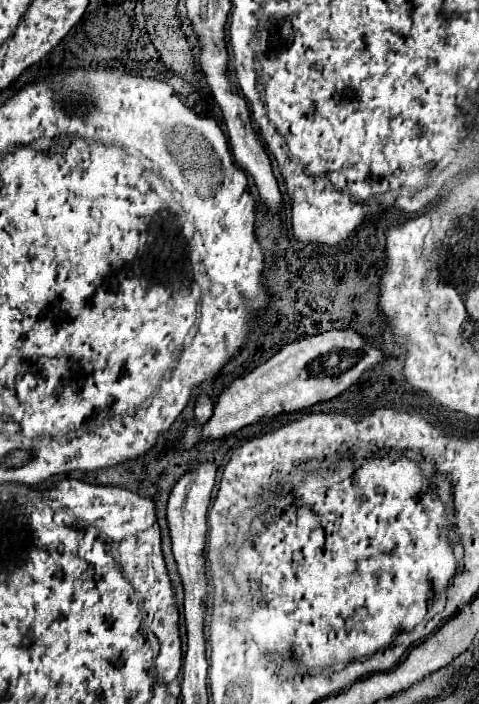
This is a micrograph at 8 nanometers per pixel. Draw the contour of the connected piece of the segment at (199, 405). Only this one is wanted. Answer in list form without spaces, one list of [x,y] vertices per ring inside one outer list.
[[[200,395],[198,397],[198,401],[196,401],[196,409],[194,409],[194,413],[196,413],[196,423],[200,423],[200,425],[204,425],[208,419],[210,419],[210,415],[212,415],[212,409],[214,409],[214,405],[212,405],[212,401],[208,399],[208,395]]]

